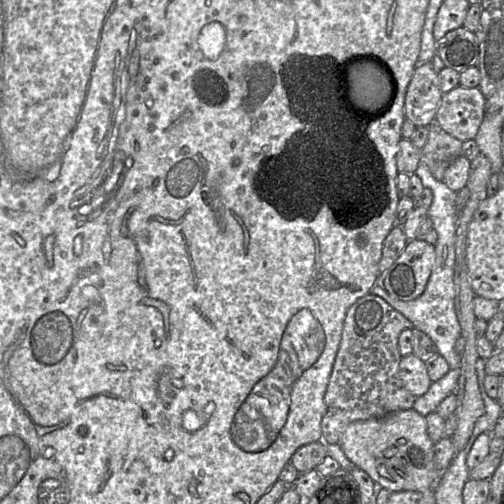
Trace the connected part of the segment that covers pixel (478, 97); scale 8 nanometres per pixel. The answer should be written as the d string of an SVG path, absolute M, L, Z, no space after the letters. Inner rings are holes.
M458 85L443 94L435 122L461 142L475 139L485 116L485 103L479 87Z

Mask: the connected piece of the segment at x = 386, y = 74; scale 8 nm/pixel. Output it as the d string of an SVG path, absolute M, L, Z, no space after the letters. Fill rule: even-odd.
M358 58L347 65L346 88L351 101L359 108L378 114L393 94L393 70L381 58Z

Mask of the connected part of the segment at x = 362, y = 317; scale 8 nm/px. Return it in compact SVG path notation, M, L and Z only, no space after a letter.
M374 294L359 298L344 319L342 338L327 389L326 411L321 421L322 441L339 444L347 426L359 420L382 418L390 413L408 410L416 400L399 378L402 358L398 338L404 329L414 328L411 321Z

